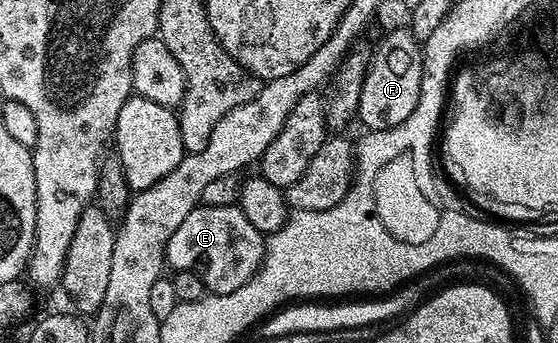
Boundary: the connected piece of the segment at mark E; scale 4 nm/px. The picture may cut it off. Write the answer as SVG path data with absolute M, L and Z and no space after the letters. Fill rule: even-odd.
M238 205L195 207L185 220L181 220L181 228L169 236L166 265L172 271L191 270L207 286L212 294L228 294L237 292L259 271L263 264L265 235L253 224L249 224L245 212Z

